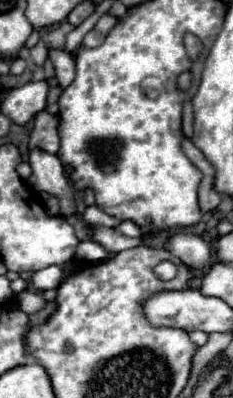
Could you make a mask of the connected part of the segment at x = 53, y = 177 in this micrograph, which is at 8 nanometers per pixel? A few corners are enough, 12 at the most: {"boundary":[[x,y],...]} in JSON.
{"boundary":[[32,148],[28,184],[60,200],[62,216],[76,214],[60,158]]}

